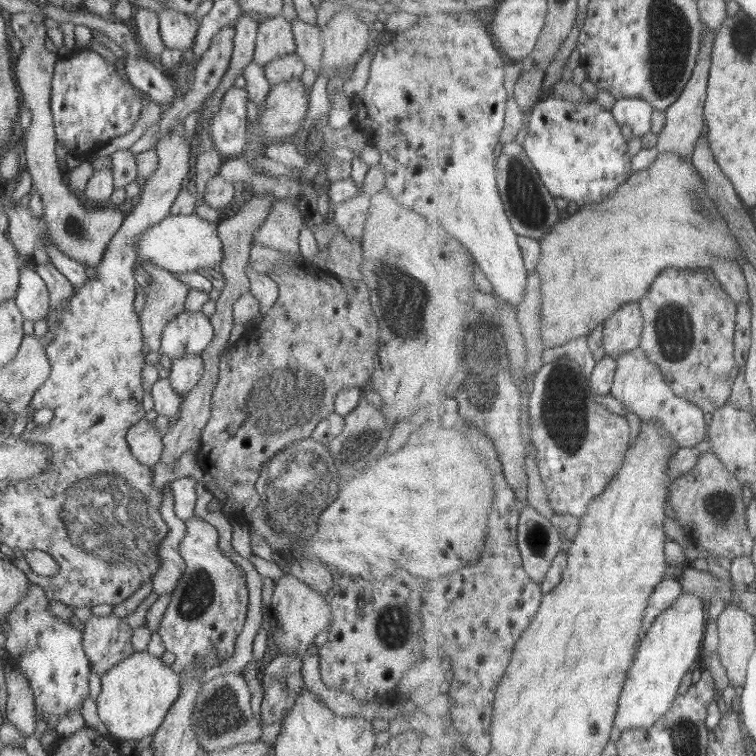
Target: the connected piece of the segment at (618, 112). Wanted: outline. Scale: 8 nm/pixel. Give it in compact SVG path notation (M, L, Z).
M640 97L620 99L612 111L618 117L628 140L636 138L636 136L642 137L653 131L657 110L648 99Z

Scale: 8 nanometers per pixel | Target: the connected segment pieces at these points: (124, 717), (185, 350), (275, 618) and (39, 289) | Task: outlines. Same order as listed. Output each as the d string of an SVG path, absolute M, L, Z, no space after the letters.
M148 651L132 652L100 678L101 692L96 699L98 716L110 736L124 745L154 734L181 692L180 674Z
M184 311L172 319L162 331L160 352L167 354L171 360L184 355L200 355L213 339L213 328L208 316L202 311Z
M286 572L274 585L272 598L270 598L270 617L275 646L280 650L289 652L299 651L304 654L313 644L314 638L325 629L329 628L332 620L330 605L324 599L324 592L318 592L300 581L298 577Z
M20 267L19 287L15 303L26 320L39 321L48 318L49 290L34 268Z

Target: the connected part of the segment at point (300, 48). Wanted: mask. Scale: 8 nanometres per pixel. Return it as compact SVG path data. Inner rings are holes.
M300 18L291 20L294 39L297 46L297 54L305 64L305 68L312 70L318 75L322 68L322 50L321 30L314 25L310 25L300 20Z

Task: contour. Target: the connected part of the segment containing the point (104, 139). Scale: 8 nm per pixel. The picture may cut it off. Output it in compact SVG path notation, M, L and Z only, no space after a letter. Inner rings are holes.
M83 48L80 49L78 56L74 54L74 58L70 60L58 58L52 74L50 94L50 112L56 140L64 144L68 152L73 155L80 155L91 148L106 145L112 138L132 130L134 124L140 120L146 97L147 94L144 91L134 87L128 79L122 78L115 64L104 60L103 56L95 51Z

